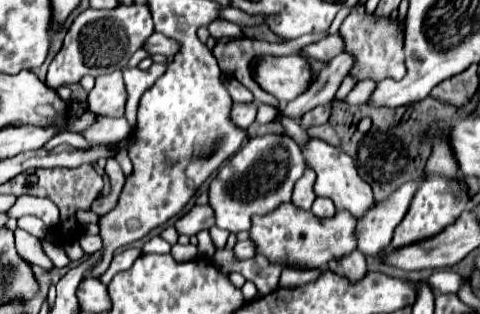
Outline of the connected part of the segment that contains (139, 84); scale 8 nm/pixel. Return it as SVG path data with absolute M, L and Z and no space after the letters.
M154 63L150 69L146 71L140 71L138 67L134 69L124 69L122 75L124 75L124 85L126 85L126 91L128 91L128 101L126 101L126 117L130 127L134 127L134 119L136 119L136 109L138 109L138 103L140 103L140 97L146 89L150 89L154 85L154 81L164 73L166 65L158 65Z

